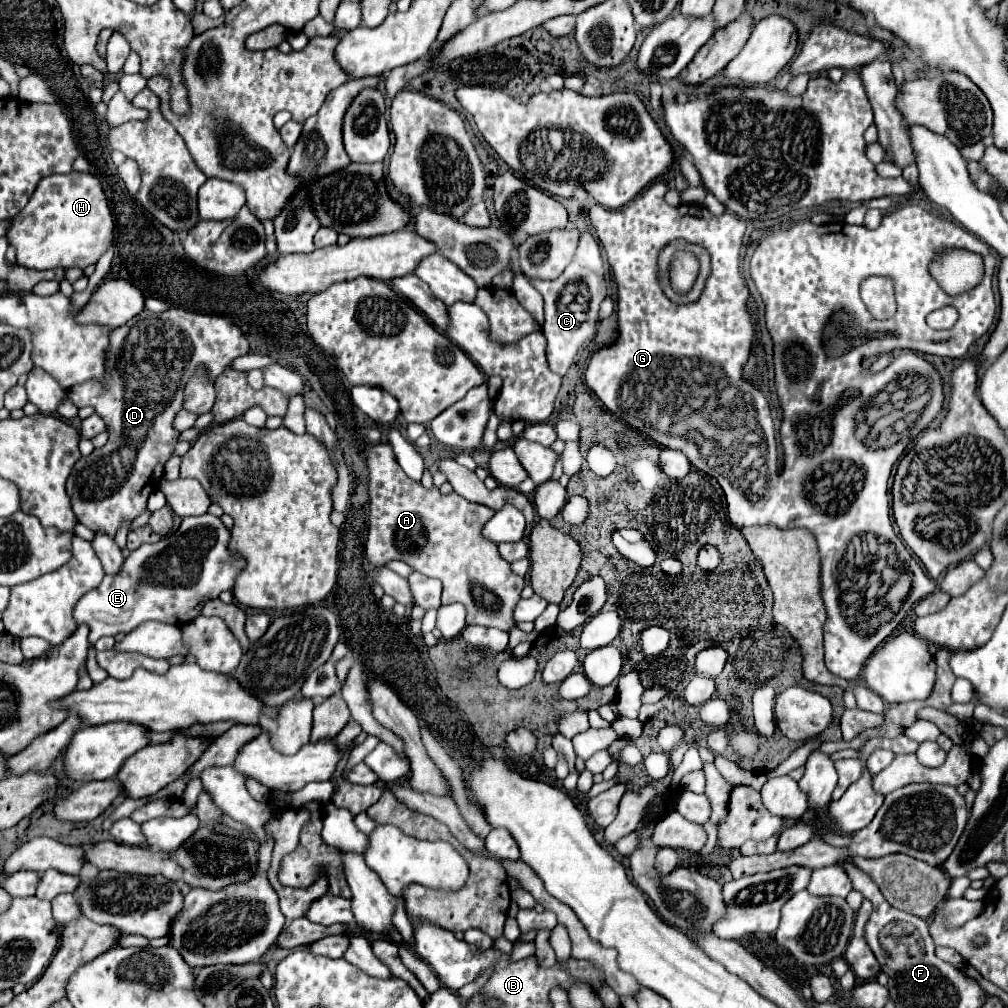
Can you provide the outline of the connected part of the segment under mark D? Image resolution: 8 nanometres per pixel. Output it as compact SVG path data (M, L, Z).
M171 307L165 313L153 313L145 309L143 313L129 319L125 325L113 329L109 337L111 351L107 359L113 359L113 369L105 371L103 381L89 381L67 391L69 399L77 407L95 407L95 413L103 417L109 433L107 445L95 449L91 455L81 457L75 463L75 469L69 475L69 497L73 503L73 511L85 527L93 529L95 533L107 533L111 539L115 539L123 521L131 523L135 517L147 511L147 497L161 483L165 461L173 455L175 439L179 435L173 429L173 419L183 407L183 389L185 383L193 377L197 365L207 365L209 377L215 379L235 357L249 353L249 341L243 331L227 317L203 315L179 307Z

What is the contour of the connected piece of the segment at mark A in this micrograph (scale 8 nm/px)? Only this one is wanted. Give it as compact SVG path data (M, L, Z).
M379 443L369 451L369 533L365 543L365 555L373 563L373 567L385 567L389 561L399 559L409 563L415 571L435 577L443 583L443 605L447 603L463 603L467 609L467 625L487 625L487 583L497 583L497 627L507 631L515 625L513 621L513 607L521 599L521 589L525 585L525 579L515 575L510 564L499 557L497 545L491 541L485 541L481 537L483 525L493 517L495 511L472 503L457 495L455 491L451 495L443 495L437 487L425 489L421 483L409 479L399 463L395 461L395 455L391 451L391 445Z

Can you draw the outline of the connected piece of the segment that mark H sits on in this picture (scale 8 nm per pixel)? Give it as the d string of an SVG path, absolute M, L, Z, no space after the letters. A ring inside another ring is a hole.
M71 171L67 175L47 175L37 185L25 209L13 219L7 239L17 251L17 263L29 269L55 269L95 265L107 251L113 237L113 215L99 177Z

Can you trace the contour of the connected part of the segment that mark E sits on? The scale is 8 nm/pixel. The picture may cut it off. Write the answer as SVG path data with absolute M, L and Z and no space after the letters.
M199 515L199 517L185 517L177 531L169 533L155 545L141 545L139 549L131 551L125 559L123 569L117 575L105 575L103 583L89 591L75 607L75 621L89 625L89 641L95 643L99 637L129 633L145 621L161 621L169 625L185 625L193 621L203 609L203 603L209 599L217 599L223 591L231 591L235 579L245 569L245 557L237 551L229 549L231 531L223 525L221 517L215 515Z

